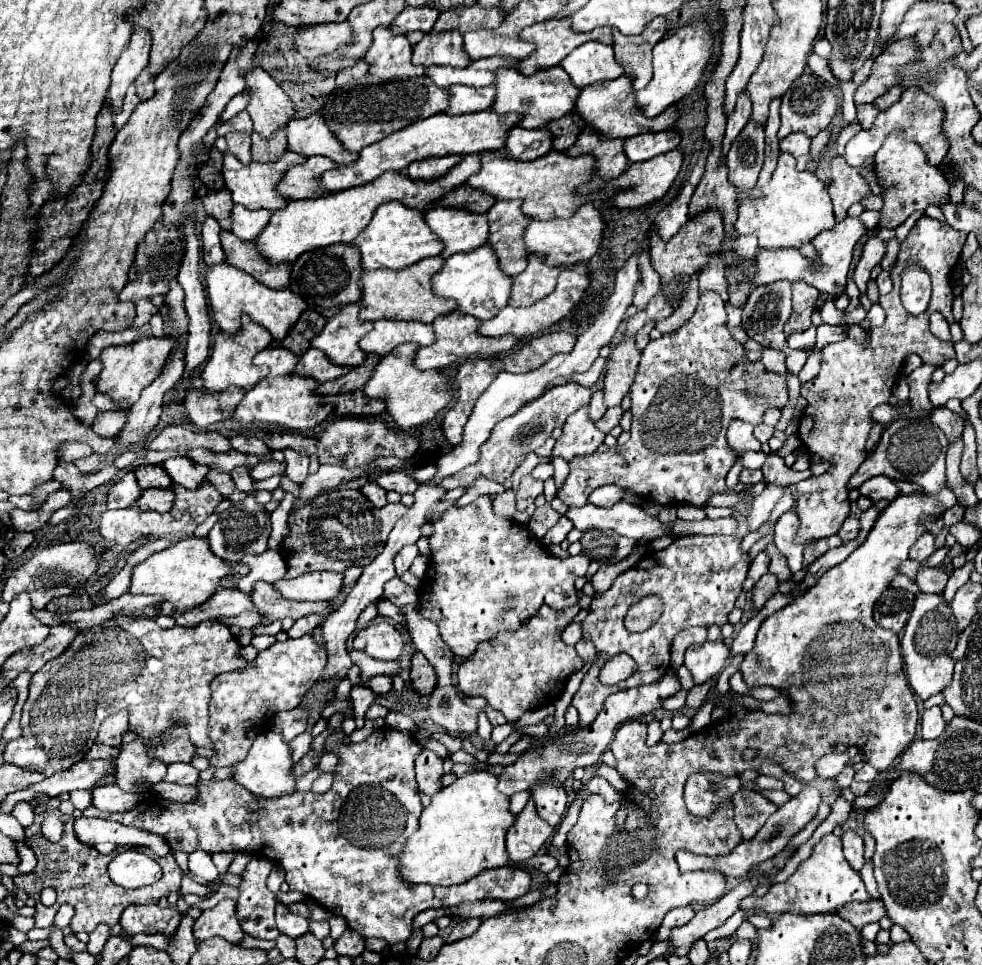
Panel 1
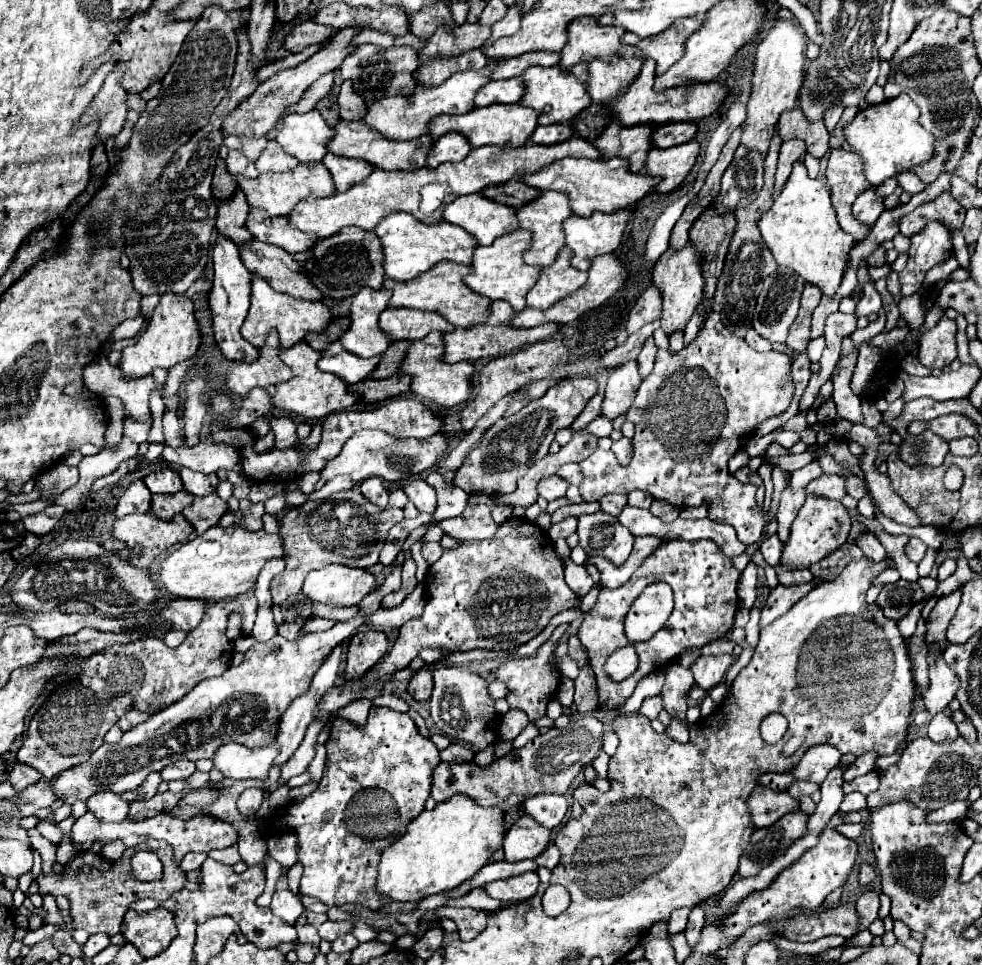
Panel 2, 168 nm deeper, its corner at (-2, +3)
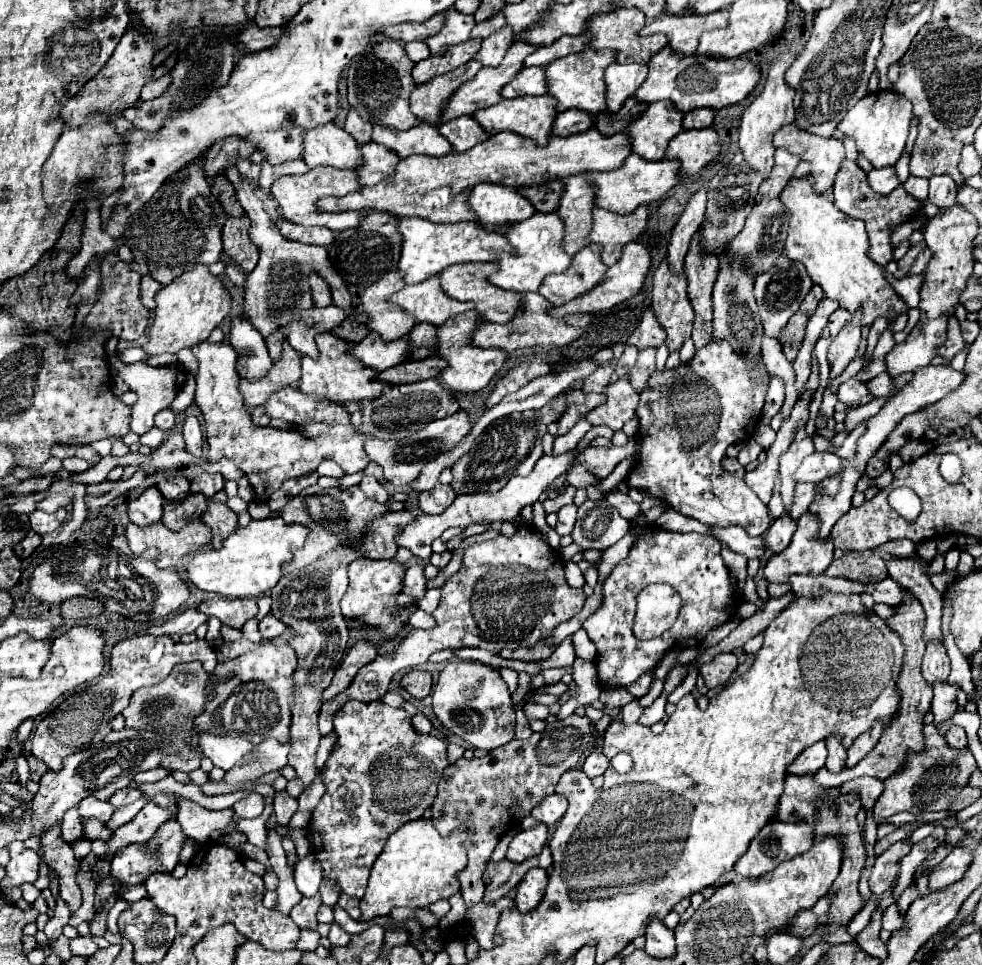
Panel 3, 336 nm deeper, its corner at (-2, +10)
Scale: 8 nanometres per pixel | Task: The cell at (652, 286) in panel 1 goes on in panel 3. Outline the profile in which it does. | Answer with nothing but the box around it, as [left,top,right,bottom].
[627,308,665,350]

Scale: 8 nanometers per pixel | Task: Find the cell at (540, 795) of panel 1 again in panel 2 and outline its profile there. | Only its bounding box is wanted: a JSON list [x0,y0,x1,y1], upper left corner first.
[523,793,567,829]

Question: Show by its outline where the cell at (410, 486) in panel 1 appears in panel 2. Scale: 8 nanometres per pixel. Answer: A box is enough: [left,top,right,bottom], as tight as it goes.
[403,477,437,513]

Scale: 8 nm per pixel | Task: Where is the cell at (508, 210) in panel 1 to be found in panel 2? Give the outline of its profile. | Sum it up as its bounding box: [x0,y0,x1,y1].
[515,191,571,267]

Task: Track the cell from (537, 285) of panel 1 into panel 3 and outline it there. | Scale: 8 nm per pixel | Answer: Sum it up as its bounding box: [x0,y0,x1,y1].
[539,244,607,306]

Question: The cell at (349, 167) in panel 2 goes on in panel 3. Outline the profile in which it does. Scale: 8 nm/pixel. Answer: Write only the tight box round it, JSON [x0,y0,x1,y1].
[357,142,399,186]

